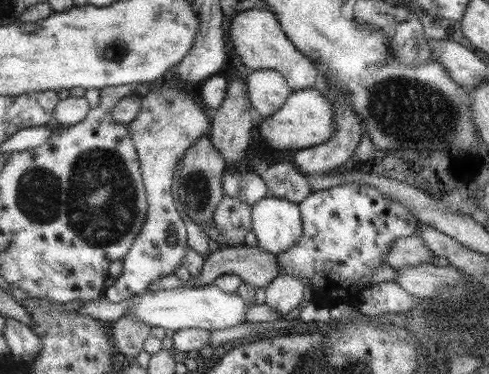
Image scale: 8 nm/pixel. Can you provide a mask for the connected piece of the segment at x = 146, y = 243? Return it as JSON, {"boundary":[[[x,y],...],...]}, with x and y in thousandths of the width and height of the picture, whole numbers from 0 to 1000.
{"boundary":[[[350,209],[286,267],[286,299],[264,332],[264,348],[290,436],[292,484],[307,548],[290,620],[249,695],[254,727],[211,783],[211,794],[225,807],[249,807],[276,786],[292,786],[327,741],[356,730],[374,706],[384,666],[380,599],[356,553],[352,479],[366,425],[376,422],[382,401],[409,366],[421,364],[429,342],[425,313],[415,289],[401,278],[393,246]]]}

